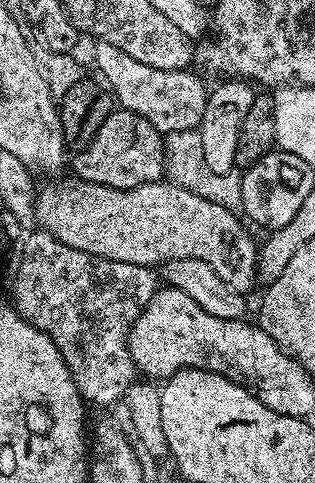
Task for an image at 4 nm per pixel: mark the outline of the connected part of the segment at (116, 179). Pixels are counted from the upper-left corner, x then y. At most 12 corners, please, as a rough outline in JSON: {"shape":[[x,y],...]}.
{"shape":[[114,108],[72,173],[116,190],[165,178],[165,139]]}

